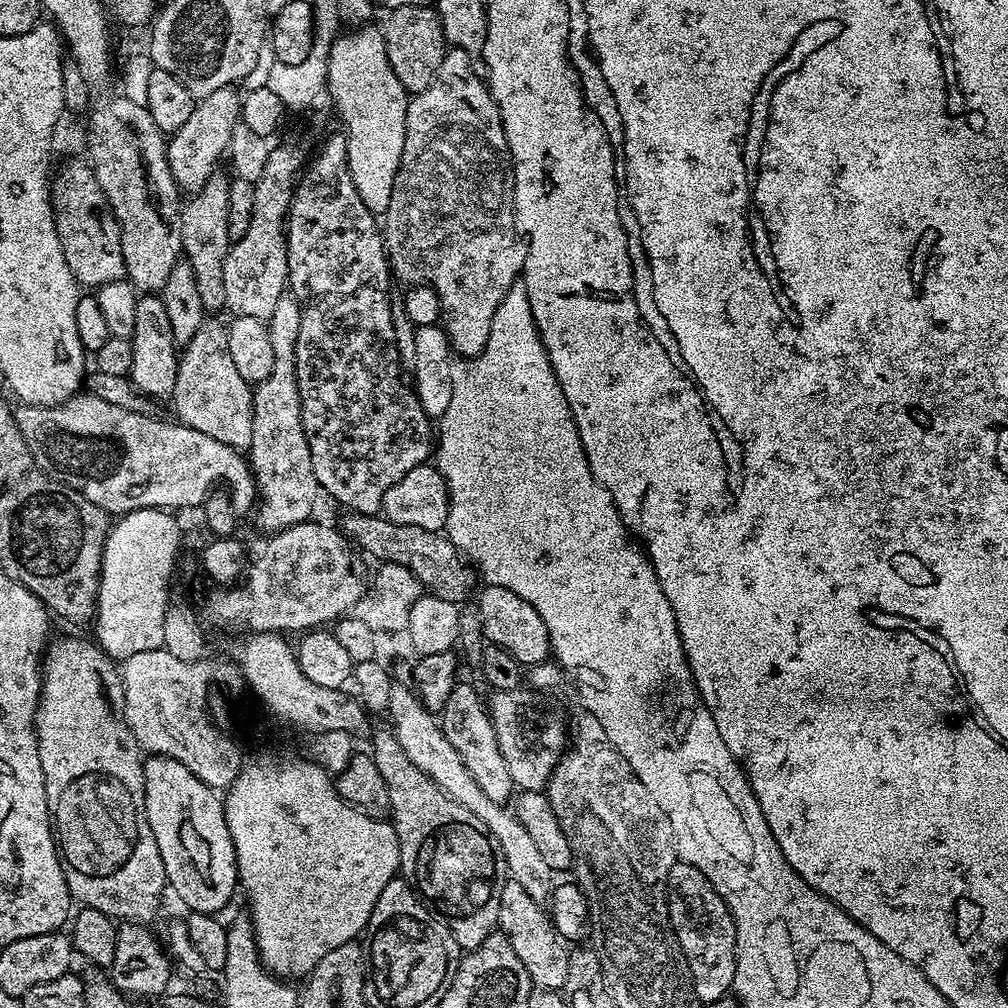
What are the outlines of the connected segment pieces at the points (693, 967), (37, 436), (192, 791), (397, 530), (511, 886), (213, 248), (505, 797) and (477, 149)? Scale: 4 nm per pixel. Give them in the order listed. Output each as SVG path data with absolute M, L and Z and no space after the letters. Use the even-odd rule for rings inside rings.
M677 862L668 875L668 917L688 959L694 994L708 1006L732 992L736 973L736 927L724 899L708 879L692 864Z
M77 394L66 402L45 408L26 403L21 403L19 407L15 409L16 425L36 467L58 483L82 494L82 498L94 502L94 506L107 512L109 517L119 518L143 508L177 510L192 508L195 504L197 507L203 497L224 484L228 484L224 486L232 497L237 513L251 513L257 507L256 477L252 475L252 466L245 453L175 419L159 420L156 416L147 416L147 411L114 406L102 397L91 394Z
M149 755L144 760L144 809L150 830L154 830L154 842L158 842L158 854L162 854L162 866L168 875L167 887L176 891L185 909L220 914L228 899L238 892L236 851L230 838L230 826L226 826L223 799L182 762L168 756Z
M361 512L344 514L340 524L338 523L338 528L357 549L360 547L362 551L369 552L372 556L384 555L383 559L387 563L409 568L431 595L442 598L446 602L457 606L463 605L463 600L472 591L472 595L477 591L476 569L461 556L460 551L448 540L447 535L422 530L422 526L392 524L385 520L383 515L367 516Z
M509 879L499 889L499 929L514 948L530 974L535 987L552 991L563 989L568 976L569 949L567 943L557 933L549 913L534 902L528 892L514 879Z
M213 174L206 186L202 186L194 198L178 216L180 225L180 246L183 259L194 270L194 283L198 286L198 295L202 306L209 313L216 314L226 305L226 282L222 279L222 270L226 254L230 247L228 235L228 211L230 210L229 177Z
M457 682L438 713L438 723L442 734L465 763L470 777L478 782L479 789L484 790L491 801L507 805L513 799L514 785L506 758L502 758L502 750L498 750L498 738L494 734L492 720L488 717L485 701L480 701L479 694L470 685Z
M449 47L442 58L442 66L438 66L438 74L434 74L434 82L426 86L426 90L415 93L409 99L406 110L406 142L402 146L402 162L398 166L398 174L394 182L394 190L390 194L390 206L382 216L384 234L384 250L388 253L388 267L391 275L396 276L404 286L421 285L433 288L440 299L442 327L448 333L448 342L453 353L464 358L477 356L486 346L486 338L490 338L490 326L502 298L517 283L524 271L525 245L516 230L514 214L514 182L512 181L512 161L508 154L508 143L502 126L502 118L498 106L494 102L492 92L487 83L472 69L473 57L461 48Z

